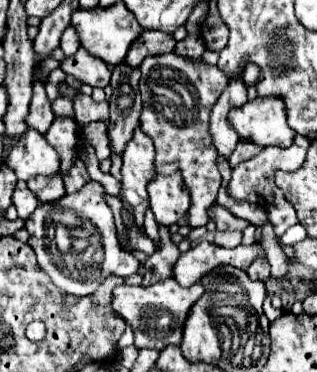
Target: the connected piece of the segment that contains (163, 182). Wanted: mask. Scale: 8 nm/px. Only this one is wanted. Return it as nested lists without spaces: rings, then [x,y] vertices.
[[[171,173],[167,177],[157,175],[149,185],[149,203],[155,213],[155,221],[161,225],[173,225],[177,223],[185,211],[189,209],[189,193],[183,185],[183,179],[179,173]]]

